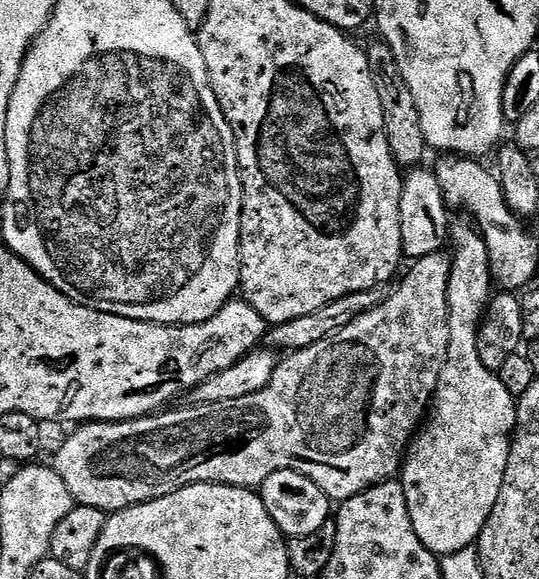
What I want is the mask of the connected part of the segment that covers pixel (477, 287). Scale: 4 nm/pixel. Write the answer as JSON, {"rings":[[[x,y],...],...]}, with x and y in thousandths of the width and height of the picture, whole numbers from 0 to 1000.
{"rings":[[[853,373],[835,390],[835,425],[846,430],[846,439],[837,440],[839,468],[835,470],[835,491],[831,492],[831,537],[835,539],[835,601],[827,608],[827,623],[820,642],[813,649],[807,682],[798,696],[798,713],[785,731],[783,741],[766,755],[746,800],[746,831],[753,850],[753,877],[761,877],[761,898],[768,905],[768,919],[794,952],[811,960],[840,957],[846,952],[870,948],[883,934],[904,895],[911,889],[918,865],[924,864],[926,846],[931,843],[933,819],[939,815],[939,801],[950,772],[950,753],[957,739],[957,696],[959,689],[939,674],[922,641],[902,636],[889,620],[887,580],[891,558],[898,549],[898,537],[905,530],[907,516],[917,508],[917,489],[911,470],[909,442],[904,439],[902,415],[896,413],[889,396],[866,375]]]}

